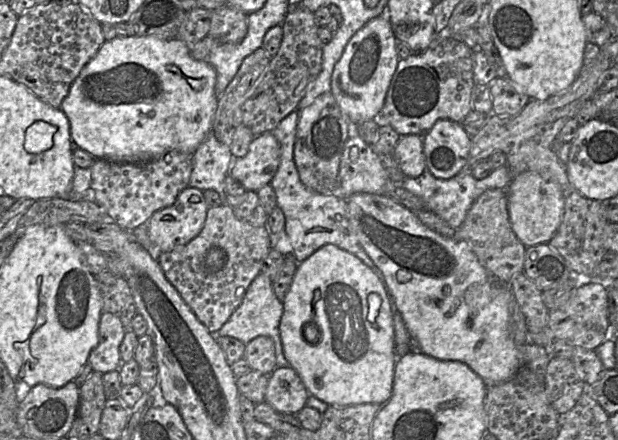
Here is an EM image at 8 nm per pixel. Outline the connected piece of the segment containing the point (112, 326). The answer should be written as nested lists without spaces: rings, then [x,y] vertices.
[[[102,312],[98,332],[98,344],[91,350],[87,363],[102,374],[119,370],[122,363],[119,349],[126,332],[120,316]]]

